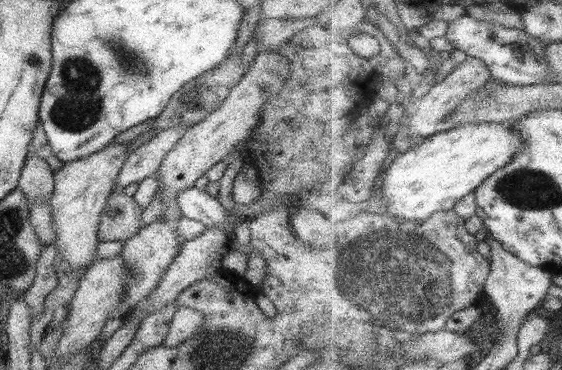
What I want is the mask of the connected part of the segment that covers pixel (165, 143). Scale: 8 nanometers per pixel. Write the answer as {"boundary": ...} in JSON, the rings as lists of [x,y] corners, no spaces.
{"boundary":[[[188,124],[188,126],[172,126],[172,128],[161,130],[149,142],[132,151],[122,170],[116,176],[113,190],[123,191],[130,183],[139,183],[144,178],[155,174],[166,153],[176,146],[178,140],[184,136],[190,127],[192,126]]]}

